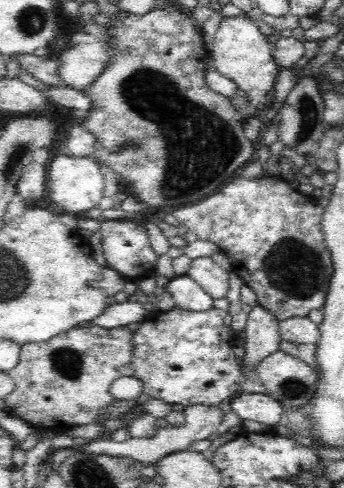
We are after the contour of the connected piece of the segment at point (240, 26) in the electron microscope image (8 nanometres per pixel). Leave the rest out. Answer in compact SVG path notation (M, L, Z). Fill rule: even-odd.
M243 16L225 18L210 42L210 53L216 69L227 78L237 83L238 88L244 90L250 103L262 109L267 95L271 94L281 68L273 56L273 39L263 34L256 22Z

